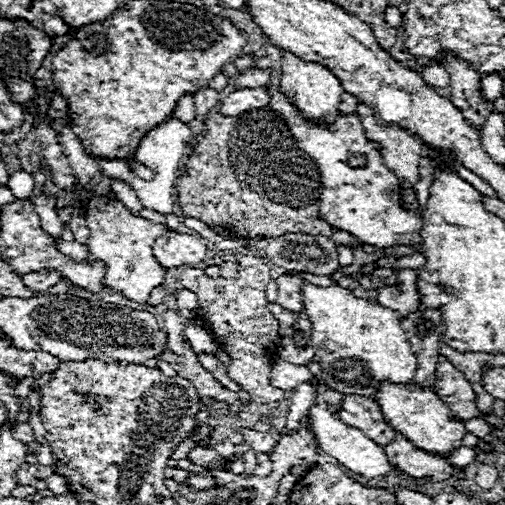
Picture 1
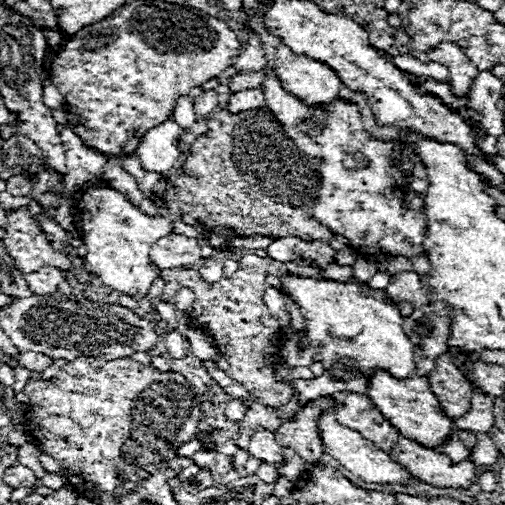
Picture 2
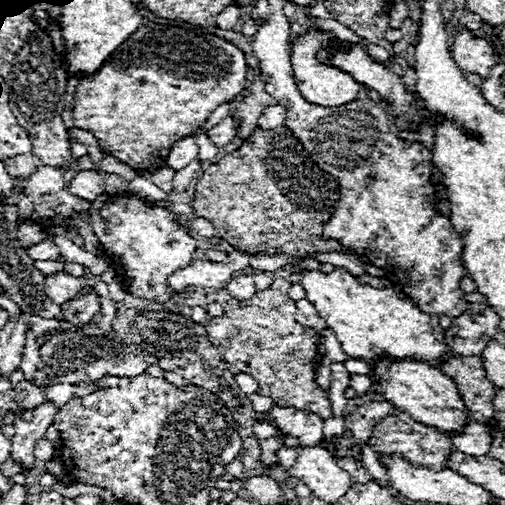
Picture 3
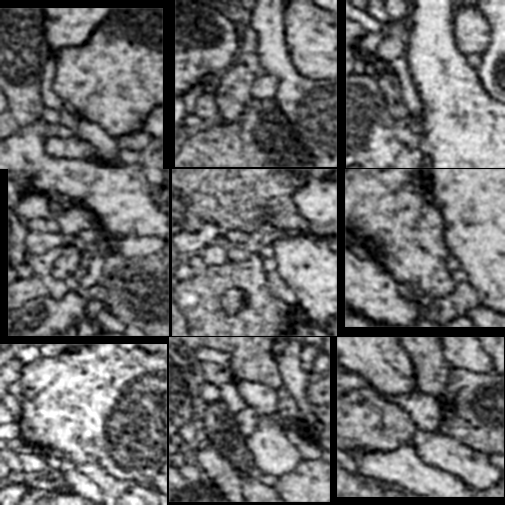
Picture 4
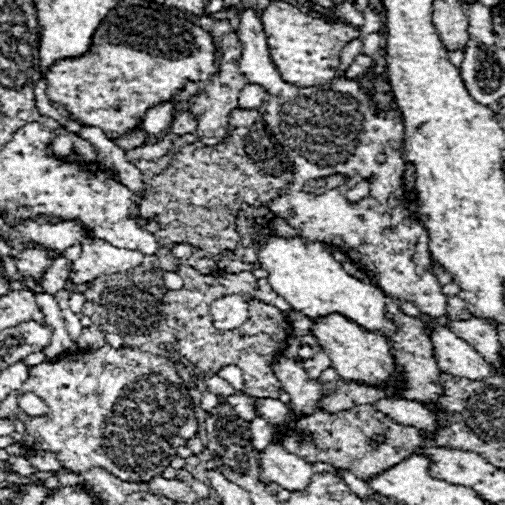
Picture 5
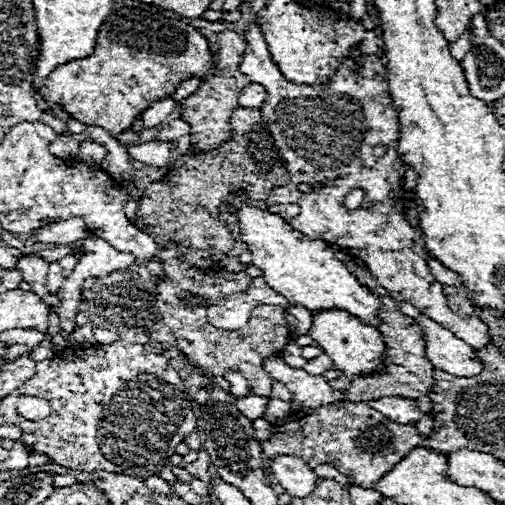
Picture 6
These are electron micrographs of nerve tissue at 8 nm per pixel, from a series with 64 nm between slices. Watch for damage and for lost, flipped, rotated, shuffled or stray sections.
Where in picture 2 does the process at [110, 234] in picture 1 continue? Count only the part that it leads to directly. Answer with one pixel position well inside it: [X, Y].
[118, 236]

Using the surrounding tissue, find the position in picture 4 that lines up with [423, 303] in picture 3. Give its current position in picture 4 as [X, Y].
[402, 277]

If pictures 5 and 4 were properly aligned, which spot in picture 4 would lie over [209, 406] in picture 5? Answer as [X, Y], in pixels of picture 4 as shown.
[202, 392]

